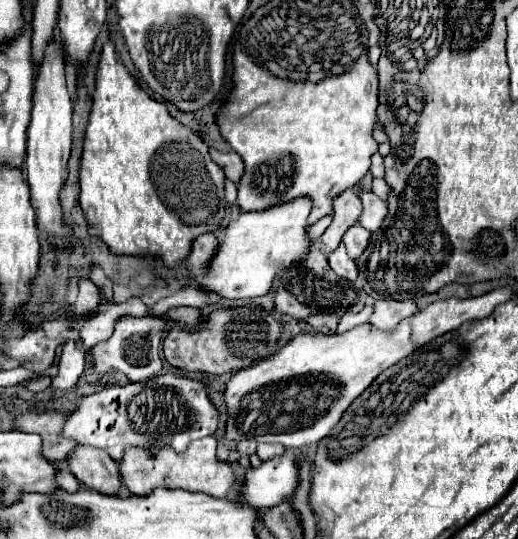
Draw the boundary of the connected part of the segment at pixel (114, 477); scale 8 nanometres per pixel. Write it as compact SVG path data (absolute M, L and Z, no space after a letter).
M81 445L67 459L69 471L89 489L101 491L105 495L117 495L121 489L119 465L101 449Z

